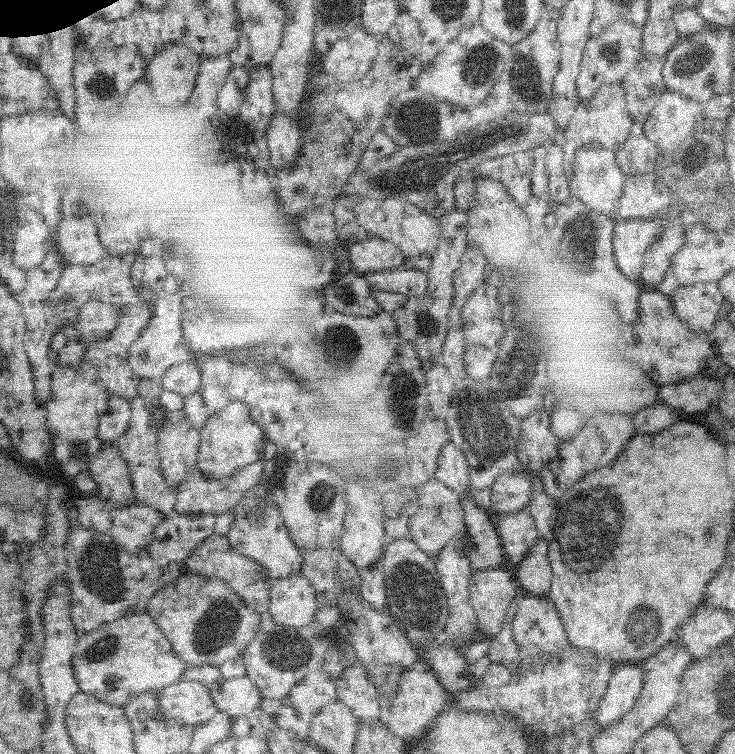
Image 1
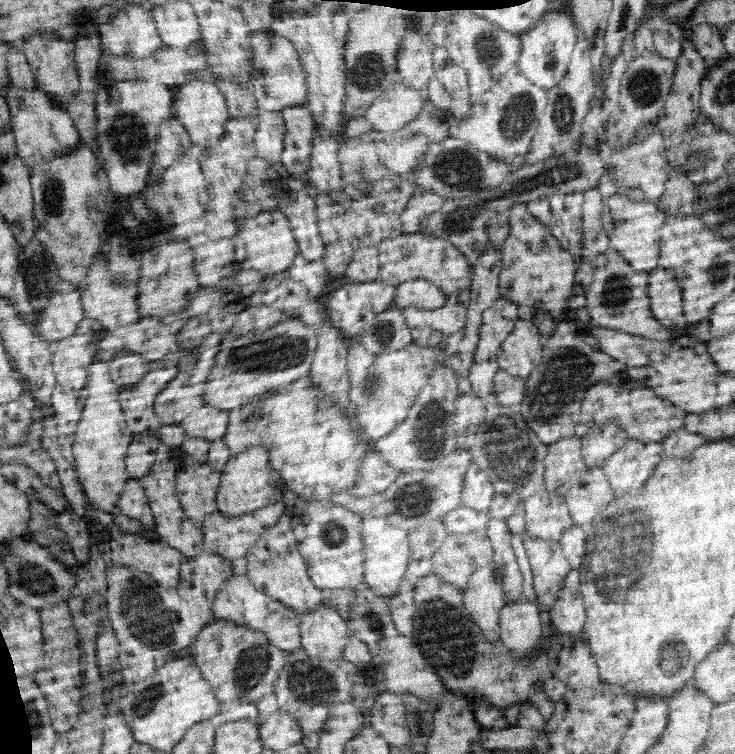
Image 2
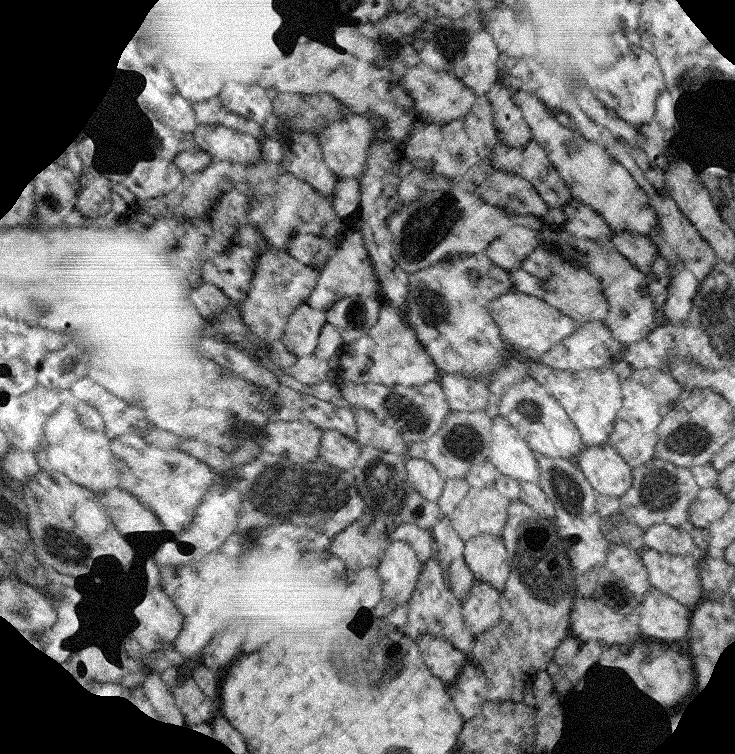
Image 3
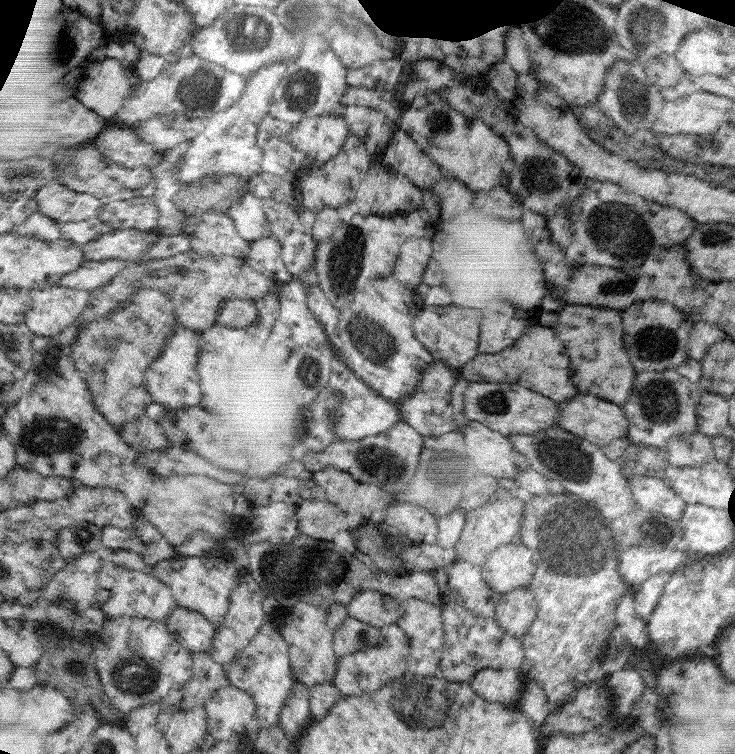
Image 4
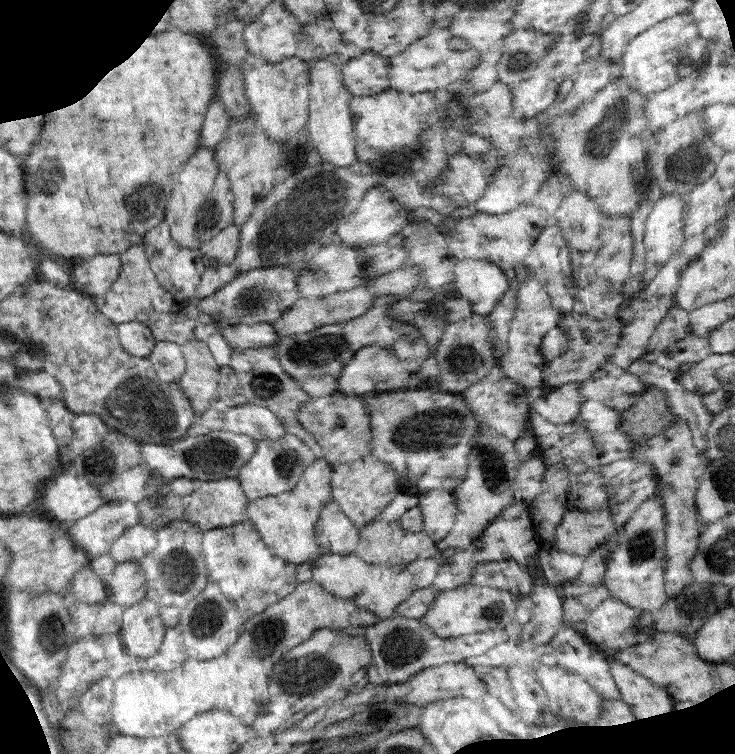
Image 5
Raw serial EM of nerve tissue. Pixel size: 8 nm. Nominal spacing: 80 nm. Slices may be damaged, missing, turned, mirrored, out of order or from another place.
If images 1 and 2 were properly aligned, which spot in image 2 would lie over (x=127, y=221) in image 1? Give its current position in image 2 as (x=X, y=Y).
(x=176, y=282)

